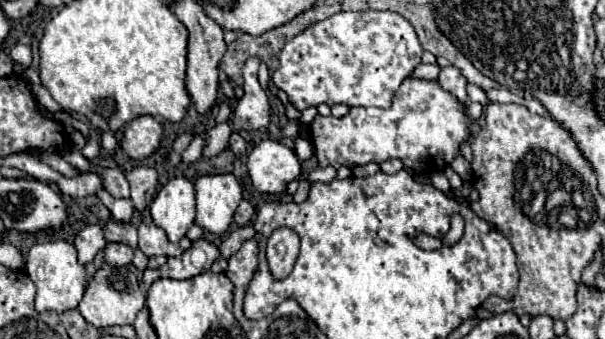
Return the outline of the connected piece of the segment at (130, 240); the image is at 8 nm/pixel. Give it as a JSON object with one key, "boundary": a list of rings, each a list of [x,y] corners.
{"boundary":[[[107,222],[105,224],[105,238],[107,242],[121,242],[131,248],[137,248],[137,228],[133,224],[123,224],[123,222]]]}

